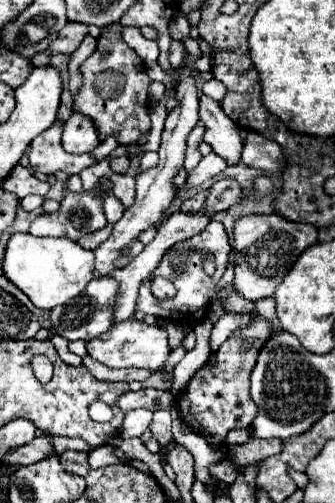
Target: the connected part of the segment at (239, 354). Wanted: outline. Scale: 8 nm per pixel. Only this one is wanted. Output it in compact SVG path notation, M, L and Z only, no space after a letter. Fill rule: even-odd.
M230 291L224 299L224 311L226 313L248 313L254 315L248 325L240 327L236 333L232 333L222 347L216 351L216 357L212 363L206 363L200 367L188 381L182 395L176 399L176 407L180 411L182 421L200 437L204 437L210 445L222 447L226 443L226 435L232 429L250 427L256 417L256 405L250 397L250 373L256 365L256 357L260 349L264 347L264 341L272 337L272 325L270 321L256 315L256 303L244 299L240 293Z

